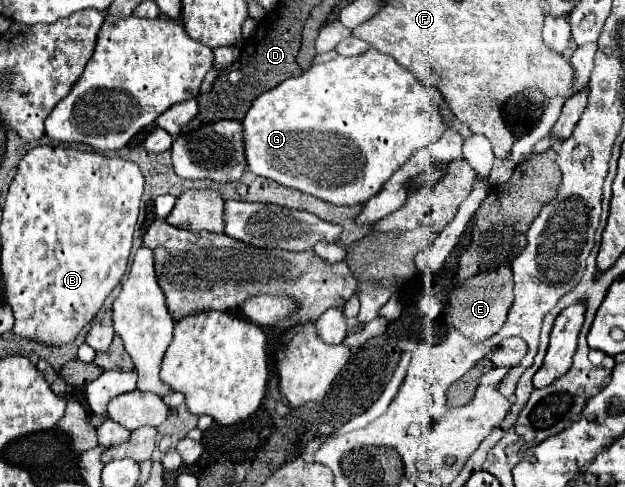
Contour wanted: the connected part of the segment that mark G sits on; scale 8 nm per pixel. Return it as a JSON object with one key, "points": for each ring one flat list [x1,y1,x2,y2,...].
{"points":[[370,48,366,50,364,54,356,56,356,58,344,58,344,56,336,56,334,60,330,62,324,62,324,64,314,64,310,66,310,70,306,70,302,76,296,76,296,78,288,78,284,82,280,82,276,88,260,94,250,110,246,112,244,120,242,120,242,128,244,128,244,156,246,156,246,164,248,164,248,170,256,176,264,176,264,178,270,178,282,186,288,186,288,188,294,188,294,190,300,190,300,192,306,192,310,196,316,196,320,200,326,200,326,202,332,202,332,204,338,204,338,206,354,206,354,204,364,204,368,202,372,196,376,196,382,186,388,182,388,178,420,148,428,146,424,144,426,142,426,118,422,112,438,112,438,108,432,104,432,100,428,100,428,94,424,90,424,82,416,80,412,76,412,72,408,72,406,68,402,68,392,56,376,50,376,48]]}

